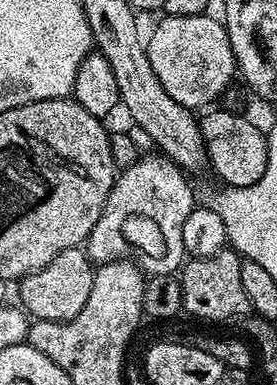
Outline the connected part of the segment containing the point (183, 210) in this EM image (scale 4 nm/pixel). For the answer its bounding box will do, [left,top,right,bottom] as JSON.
[88,155,196,275]

